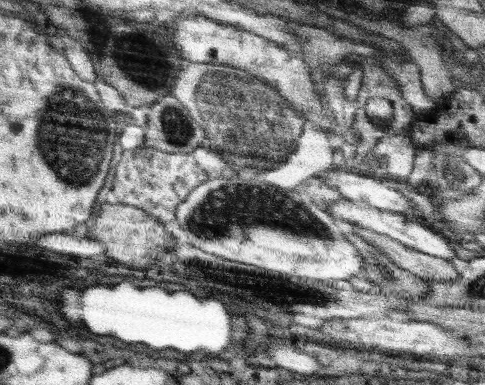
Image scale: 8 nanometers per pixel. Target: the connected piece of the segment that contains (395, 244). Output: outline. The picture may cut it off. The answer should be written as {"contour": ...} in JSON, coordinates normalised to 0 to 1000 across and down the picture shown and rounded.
{"contour":[[[734,582],[728,584],[728,600],[738,616],[779,642],[792,662],[800,662],[816,694],[849,706],[872,727],[928,730],[948,717],[948,694],[940,683],[862,652],[812,618]]]}

